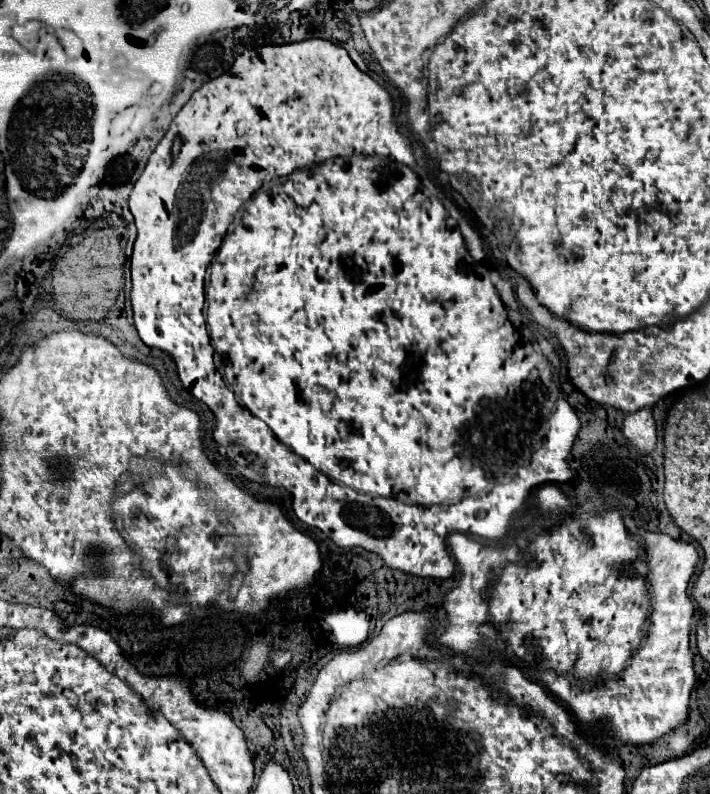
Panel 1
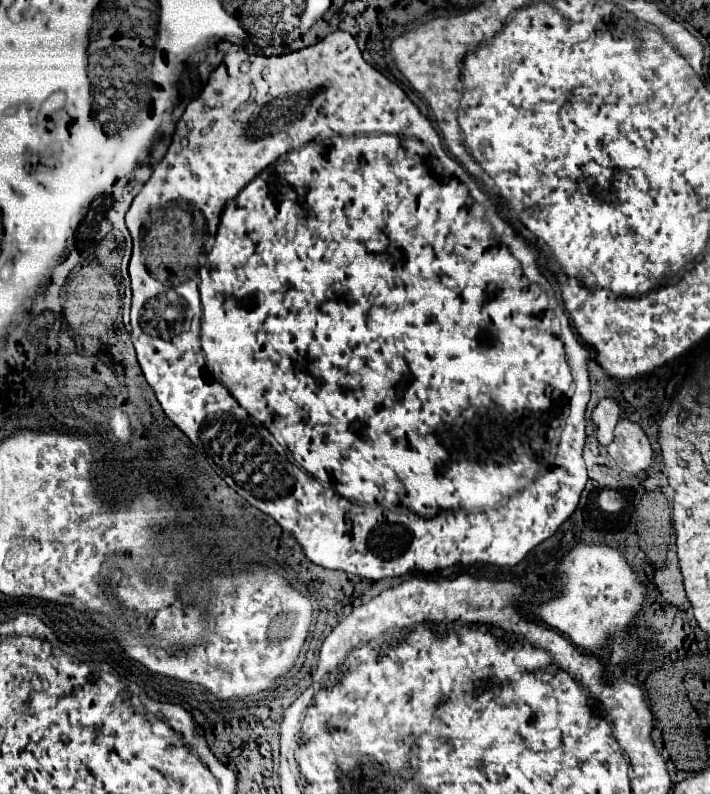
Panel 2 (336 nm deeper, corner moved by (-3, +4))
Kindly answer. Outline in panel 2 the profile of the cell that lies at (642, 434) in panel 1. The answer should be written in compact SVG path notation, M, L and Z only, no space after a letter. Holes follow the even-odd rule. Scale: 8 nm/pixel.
M619 419L615 425L615 439L607 447L609 455L627 473L645 471L653 461L653 447L639 423Z

